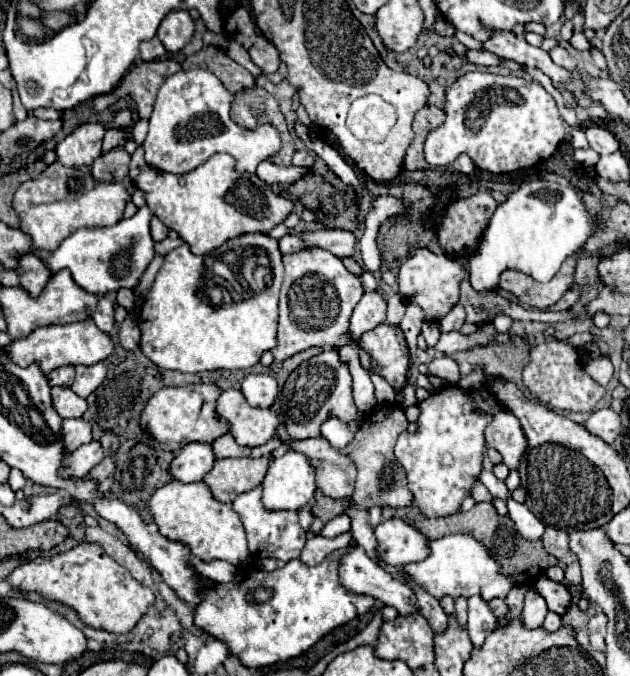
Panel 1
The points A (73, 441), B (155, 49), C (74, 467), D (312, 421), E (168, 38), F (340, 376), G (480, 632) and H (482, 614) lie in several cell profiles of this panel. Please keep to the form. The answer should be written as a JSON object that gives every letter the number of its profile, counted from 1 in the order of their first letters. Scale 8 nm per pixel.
{"A":1,"B":2,"C":3,"D":4,"E":5,"F":4,"G":6,"H":6}

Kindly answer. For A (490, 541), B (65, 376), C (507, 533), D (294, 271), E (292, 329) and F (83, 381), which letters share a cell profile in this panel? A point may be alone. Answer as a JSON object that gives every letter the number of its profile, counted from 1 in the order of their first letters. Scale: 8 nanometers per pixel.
{"A":1,"B":2,"C":1,"D":3,"E":3,"F":4}

